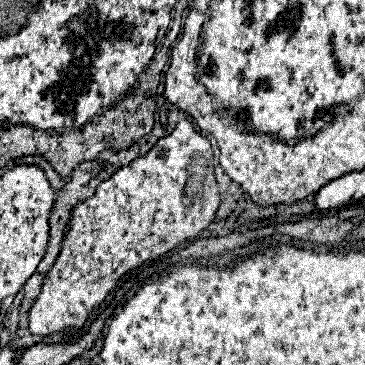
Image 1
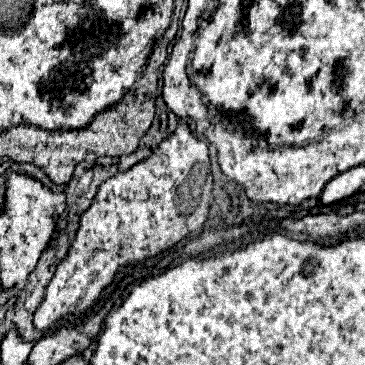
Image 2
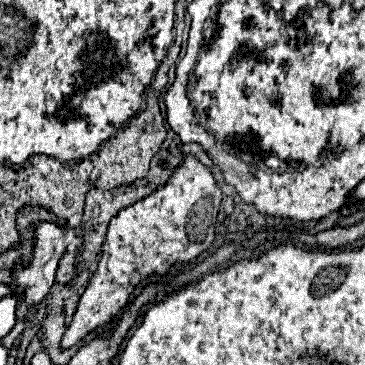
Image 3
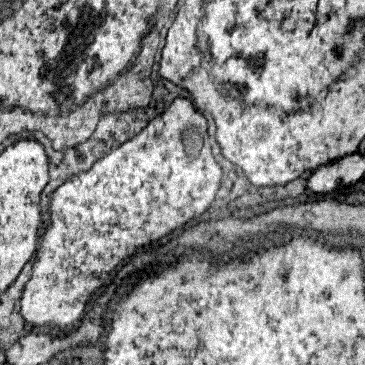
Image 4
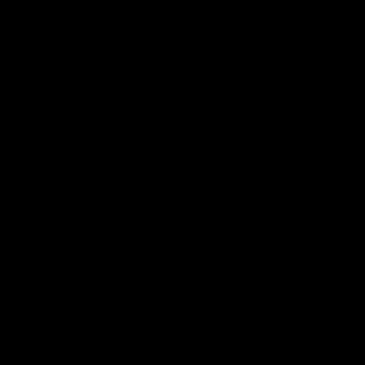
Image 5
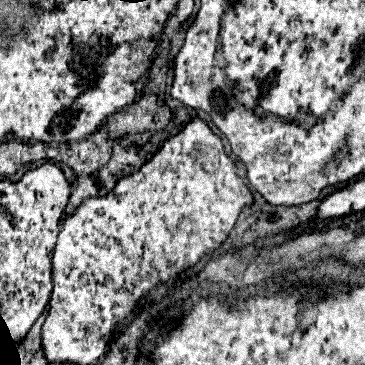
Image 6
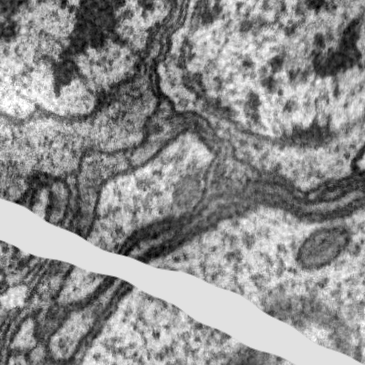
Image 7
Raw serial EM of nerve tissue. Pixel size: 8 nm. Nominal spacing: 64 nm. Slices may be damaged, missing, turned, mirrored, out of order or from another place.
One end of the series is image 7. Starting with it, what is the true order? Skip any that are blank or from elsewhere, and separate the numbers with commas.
7, 3, 2, 1, 4, 6

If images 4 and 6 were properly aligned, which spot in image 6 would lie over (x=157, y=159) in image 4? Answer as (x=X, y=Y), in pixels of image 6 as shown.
(x=174, y=185)

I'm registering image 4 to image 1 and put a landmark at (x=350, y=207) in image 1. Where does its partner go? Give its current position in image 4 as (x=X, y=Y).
(x=346, y=185)

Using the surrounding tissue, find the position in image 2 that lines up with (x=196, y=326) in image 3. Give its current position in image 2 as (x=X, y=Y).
(x=178, y=303)

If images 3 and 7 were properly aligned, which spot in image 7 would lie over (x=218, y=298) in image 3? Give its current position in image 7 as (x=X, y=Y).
(x=209, y=259)

